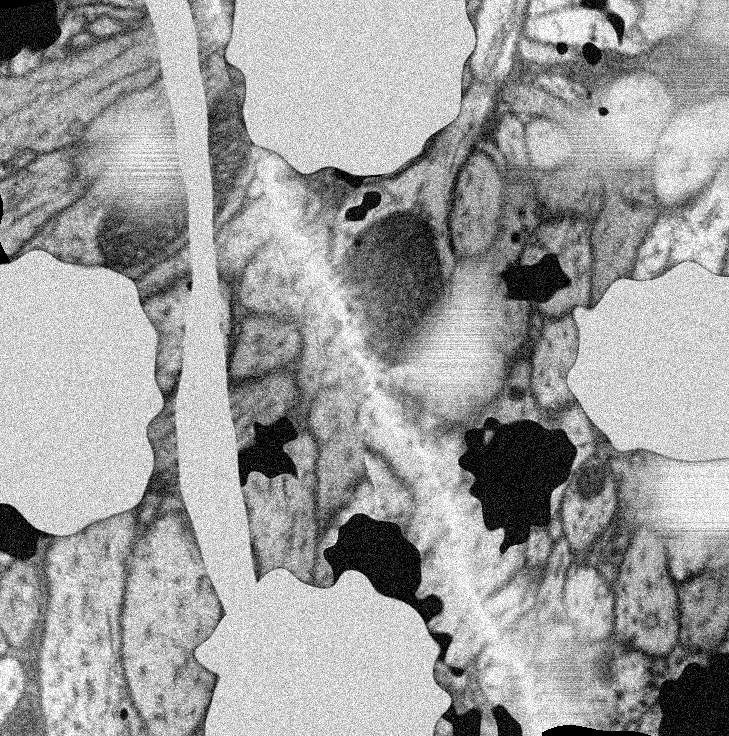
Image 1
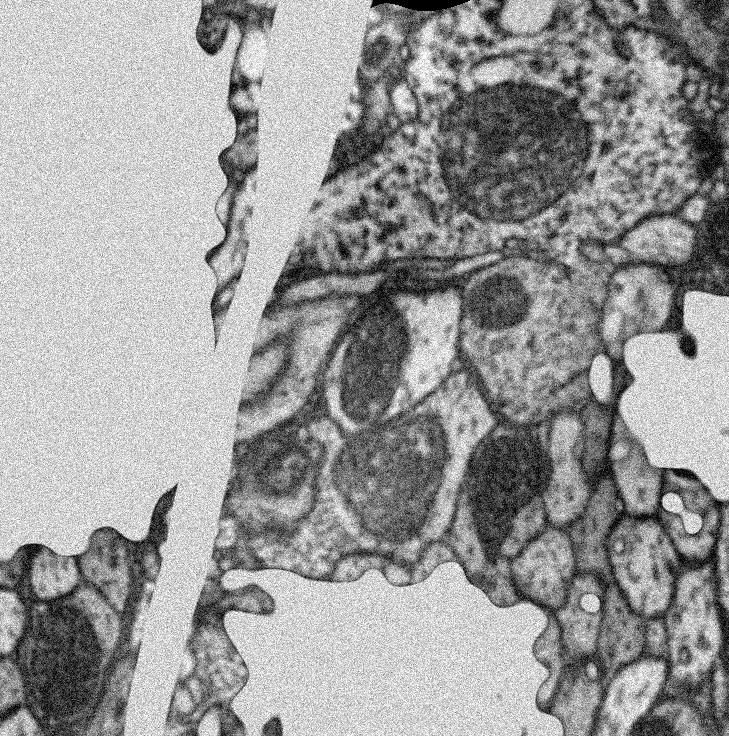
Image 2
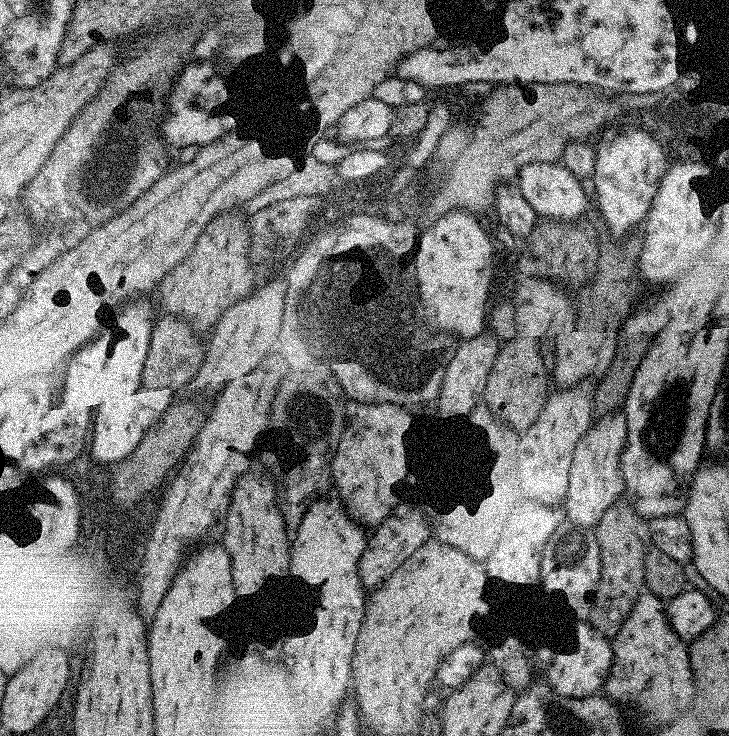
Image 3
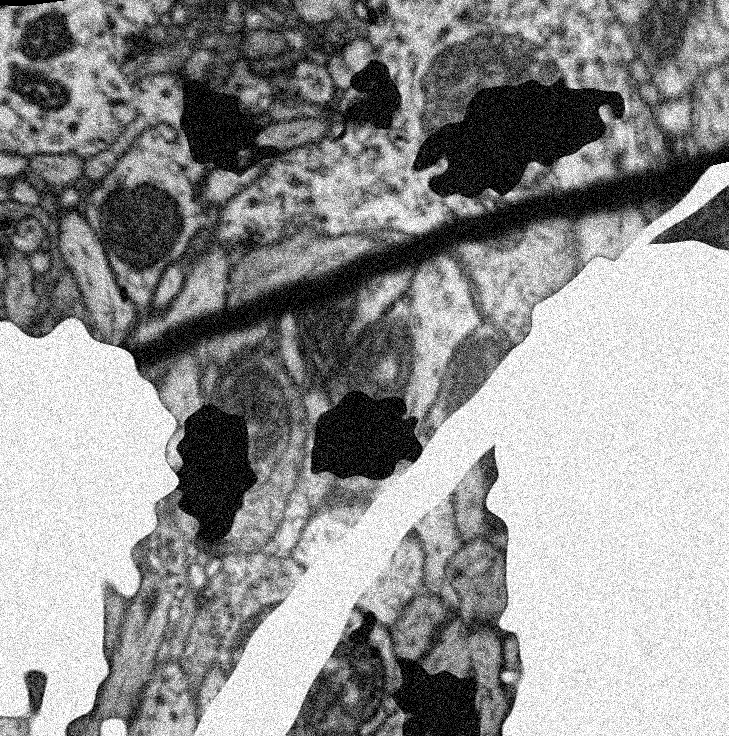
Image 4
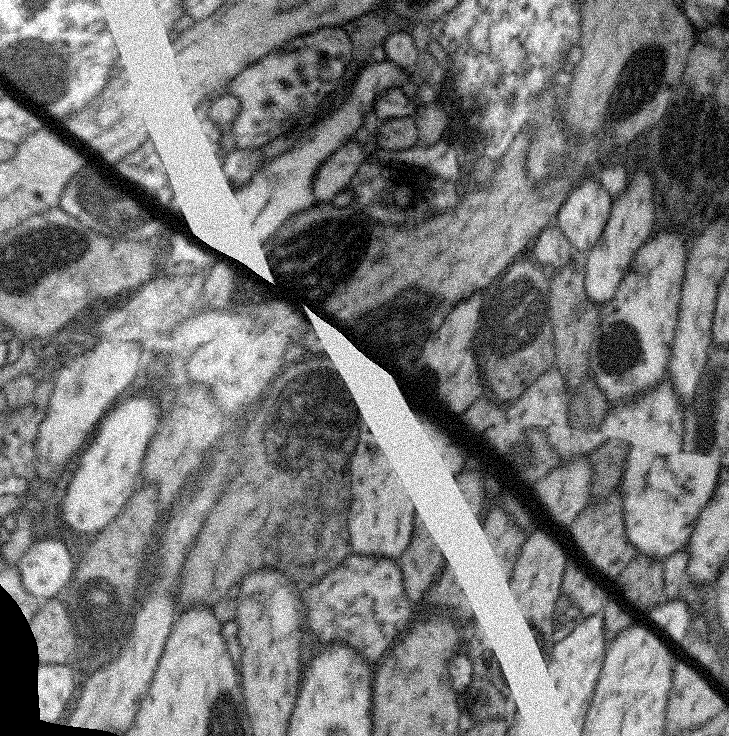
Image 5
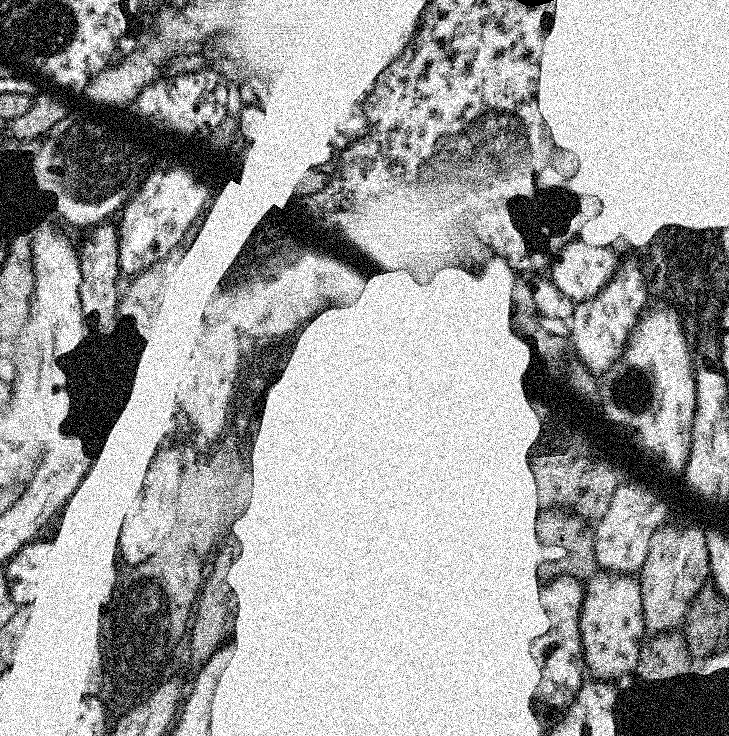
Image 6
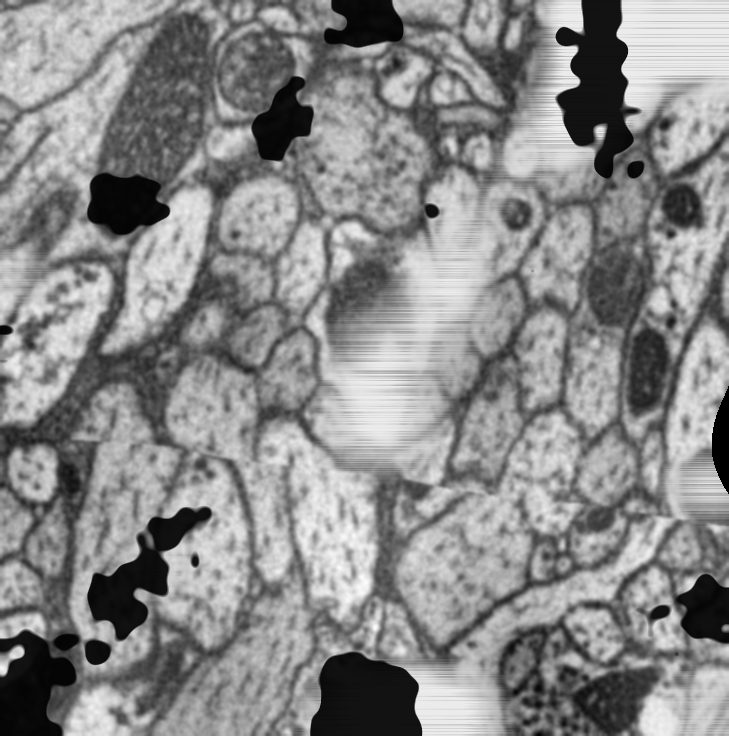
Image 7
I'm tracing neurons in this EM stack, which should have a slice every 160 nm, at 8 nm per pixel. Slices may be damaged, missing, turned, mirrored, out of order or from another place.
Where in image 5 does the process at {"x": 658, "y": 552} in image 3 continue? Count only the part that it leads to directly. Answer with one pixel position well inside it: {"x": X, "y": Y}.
{"x": 642, "y": 581}

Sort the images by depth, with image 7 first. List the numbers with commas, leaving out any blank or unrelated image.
7, 1, 3, 5, 6, 4, 2

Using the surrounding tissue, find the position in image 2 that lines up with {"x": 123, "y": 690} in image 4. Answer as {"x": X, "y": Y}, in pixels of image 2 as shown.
{"x": 117, "y": 683}

